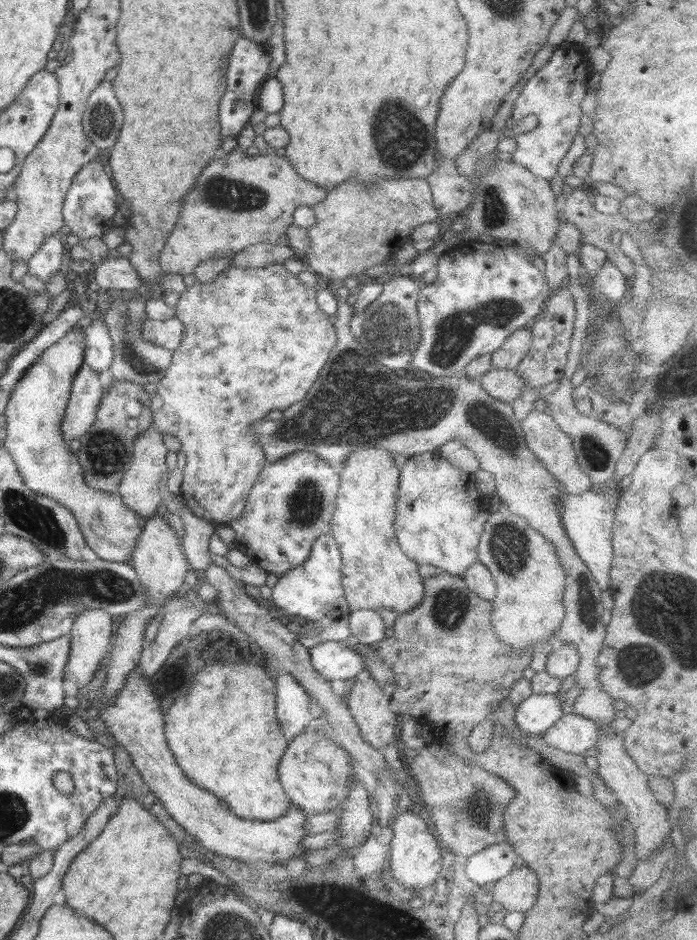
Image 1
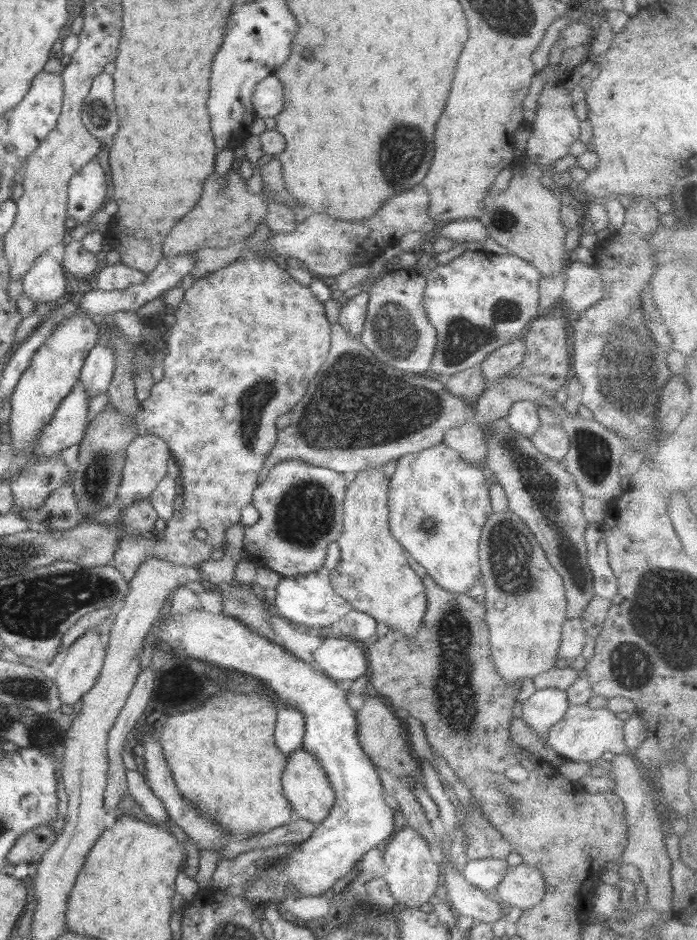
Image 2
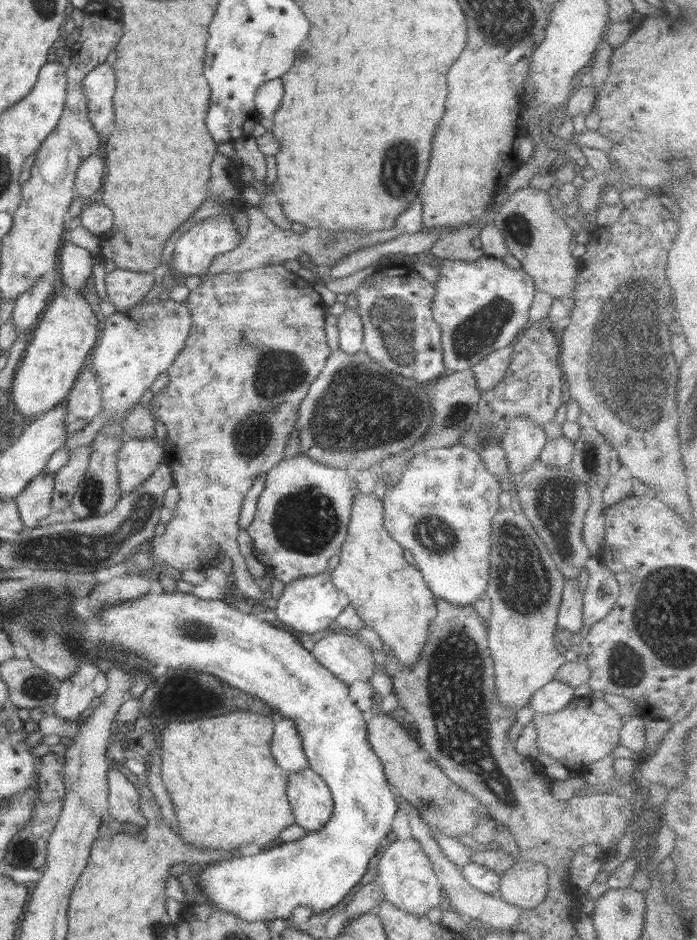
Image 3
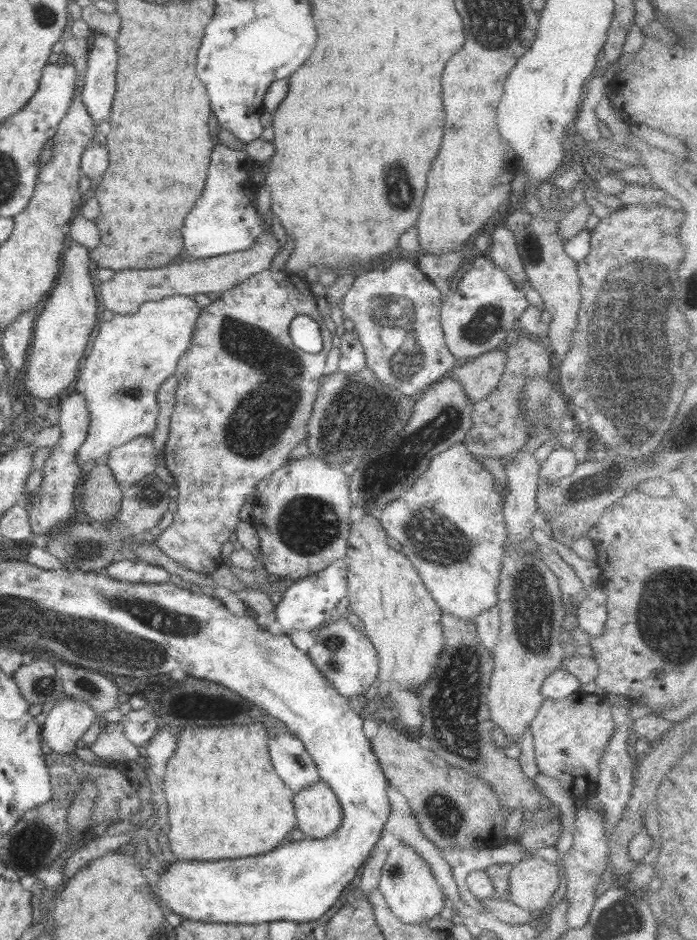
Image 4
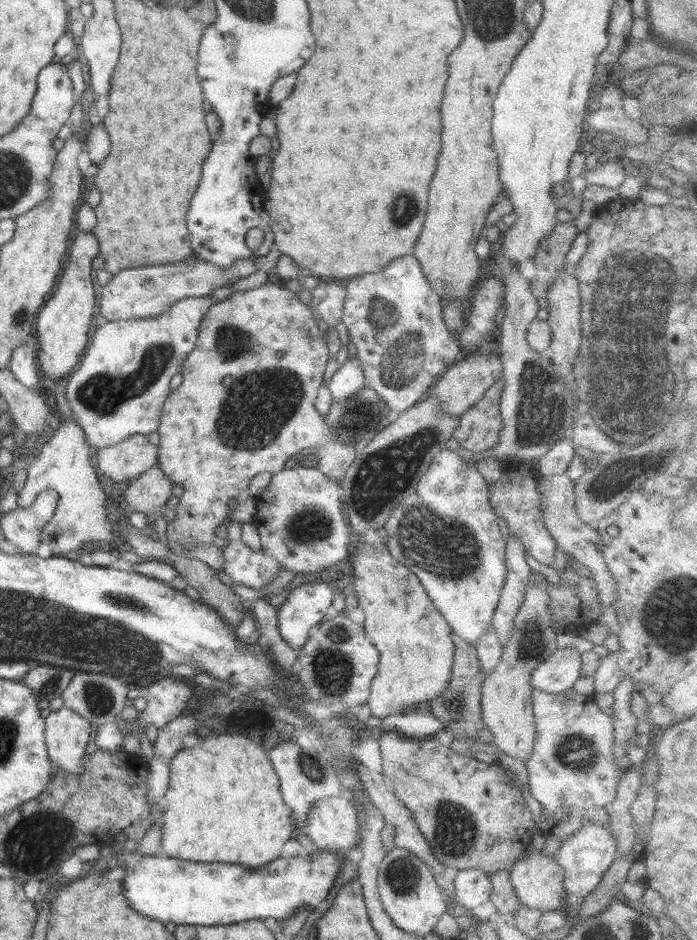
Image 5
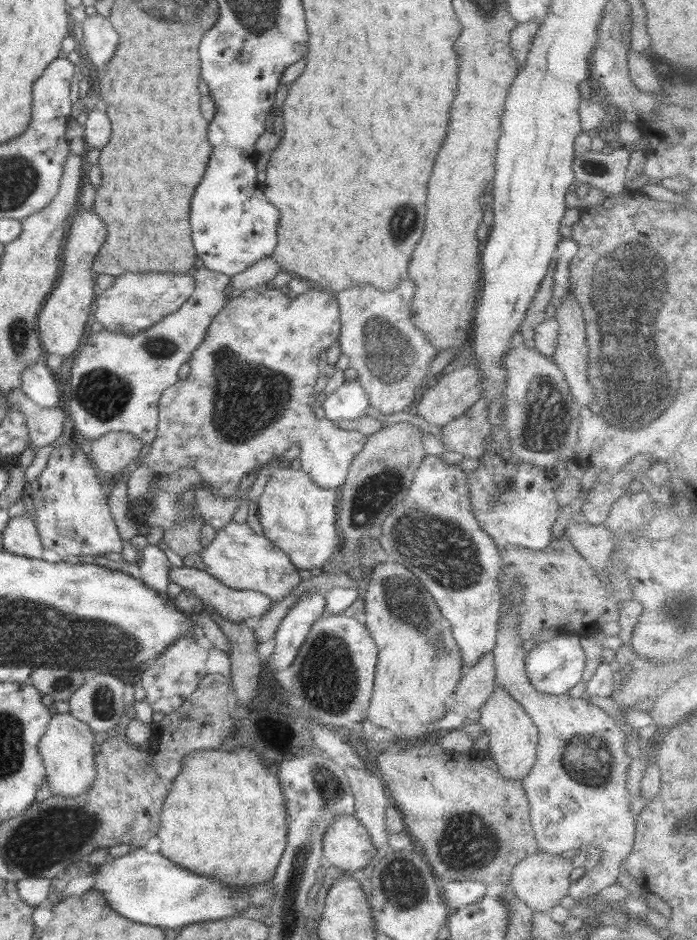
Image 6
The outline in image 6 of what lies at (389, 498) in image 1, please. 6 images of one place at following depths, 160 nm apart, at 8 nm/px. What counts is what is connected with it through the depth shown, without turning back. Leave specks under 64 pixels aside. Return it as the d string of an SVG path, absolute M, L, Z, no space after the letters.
M389 561L376 564L370 574L370 582L364 596L366 628L380 650L376 664L372 698L370 699L367 719L391 731L409 743L431 732L442 733L433 727L434 722L447 714L446 700L455 693L464 674L461 650L452 638L450 623L444 619L440 609L422 582L402 564Z

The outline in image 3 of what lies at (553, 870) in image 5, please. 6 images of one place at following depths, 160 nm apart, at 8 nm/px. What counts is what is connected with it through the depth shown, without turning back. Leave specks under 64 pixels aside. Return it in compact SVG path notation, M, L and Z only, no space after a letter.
M515 861L501 876L498 896L522 909L536 908L549 892L547 866L541 862Z

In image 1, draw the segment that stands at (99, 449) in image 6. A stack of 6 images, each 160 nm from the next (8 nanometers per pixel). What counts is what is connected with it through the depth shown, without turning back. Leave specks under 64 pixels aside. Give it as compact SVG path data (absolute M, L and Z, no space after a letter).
M147 428L145 432L135 441L134 455L128 464L126 472L120 479L118 494L122 502L138 515L151 517L158 514L158 505L166 504L170 506L166 499L171 496L167 489L167 480L169 478L168 467L165 463L165 455L168 452L163 442L163 435L156 428Z

